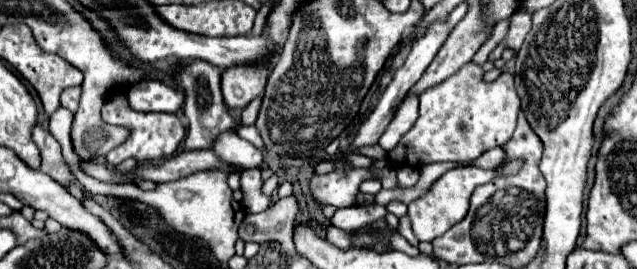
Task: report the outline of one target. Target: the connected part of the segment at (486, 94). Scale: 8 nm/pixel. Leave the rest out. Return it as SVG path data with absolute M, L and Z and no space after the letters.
M474 62L462 66L450 80L432 86L419 97L419 116L416 124L402 136L406 157L389 157L396 165L420 168L432 162L460 162L474 160L486 150L504 146L520 112L520 96L514 88L514 76L502 72L494 82L484 82L484 70Z

